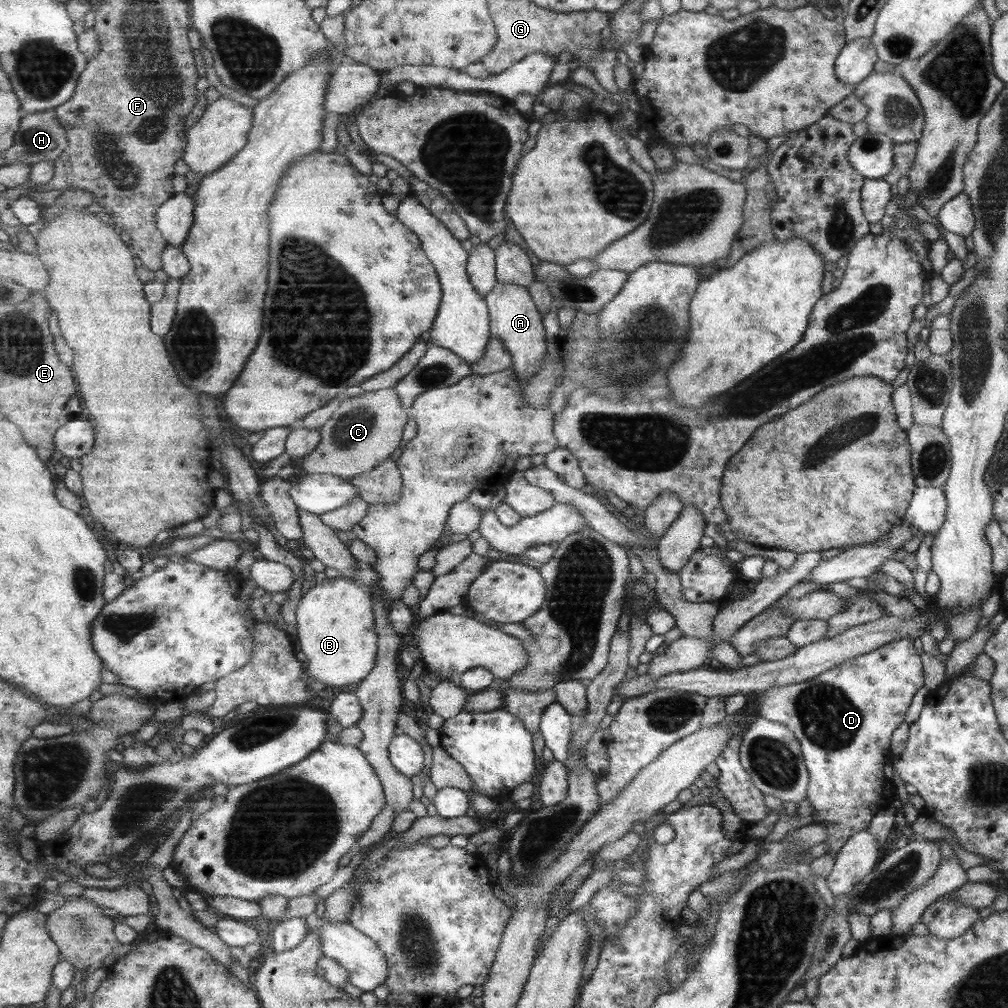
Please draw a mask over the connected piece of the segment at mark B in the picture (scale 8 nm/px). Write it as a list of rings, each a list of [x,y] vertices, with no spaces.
[[[346,577],[326,579],[323,584],[310,585],[304,591],[297,609],[299,621],[299,653],[309,662],[308,675],[315,678],[317,688],[357,687],[377,668],[379,661],[379,632],[376,623],[376,606],[373,594],[360,584]]]

